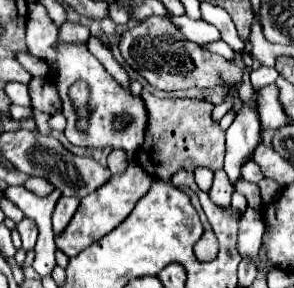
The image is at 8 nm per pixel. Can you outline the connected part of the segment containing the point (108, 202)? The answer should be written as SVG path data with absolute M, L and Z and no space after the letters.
M130 163L124 173L112 175L108 179L108 183L104 183L100 189L96 189L96 193L90 193L88 197L84 197L80 201L78 213L72 217L72 221L68 223L64 233L60 233L60 237L56 241L56 247L62 253L66 253L70 259L76 257L80 251L90 247L98 239L102 239L108 231L116 229L130 215L130 211L134 209L138 199L142 195L146 195L150 185L152 185L152 177L148 177L148 173L144 173L144 169L140 169L140 165Z

